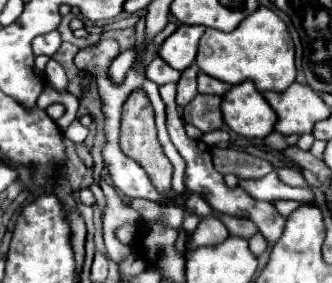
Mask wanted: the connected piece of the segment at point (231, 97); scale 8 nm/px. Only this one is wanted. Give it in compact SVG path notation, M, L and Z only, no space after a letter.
M250 80L232 86L232 90L222 96L222 114L230 130L250 140L266 138L278 120L276 112Z

